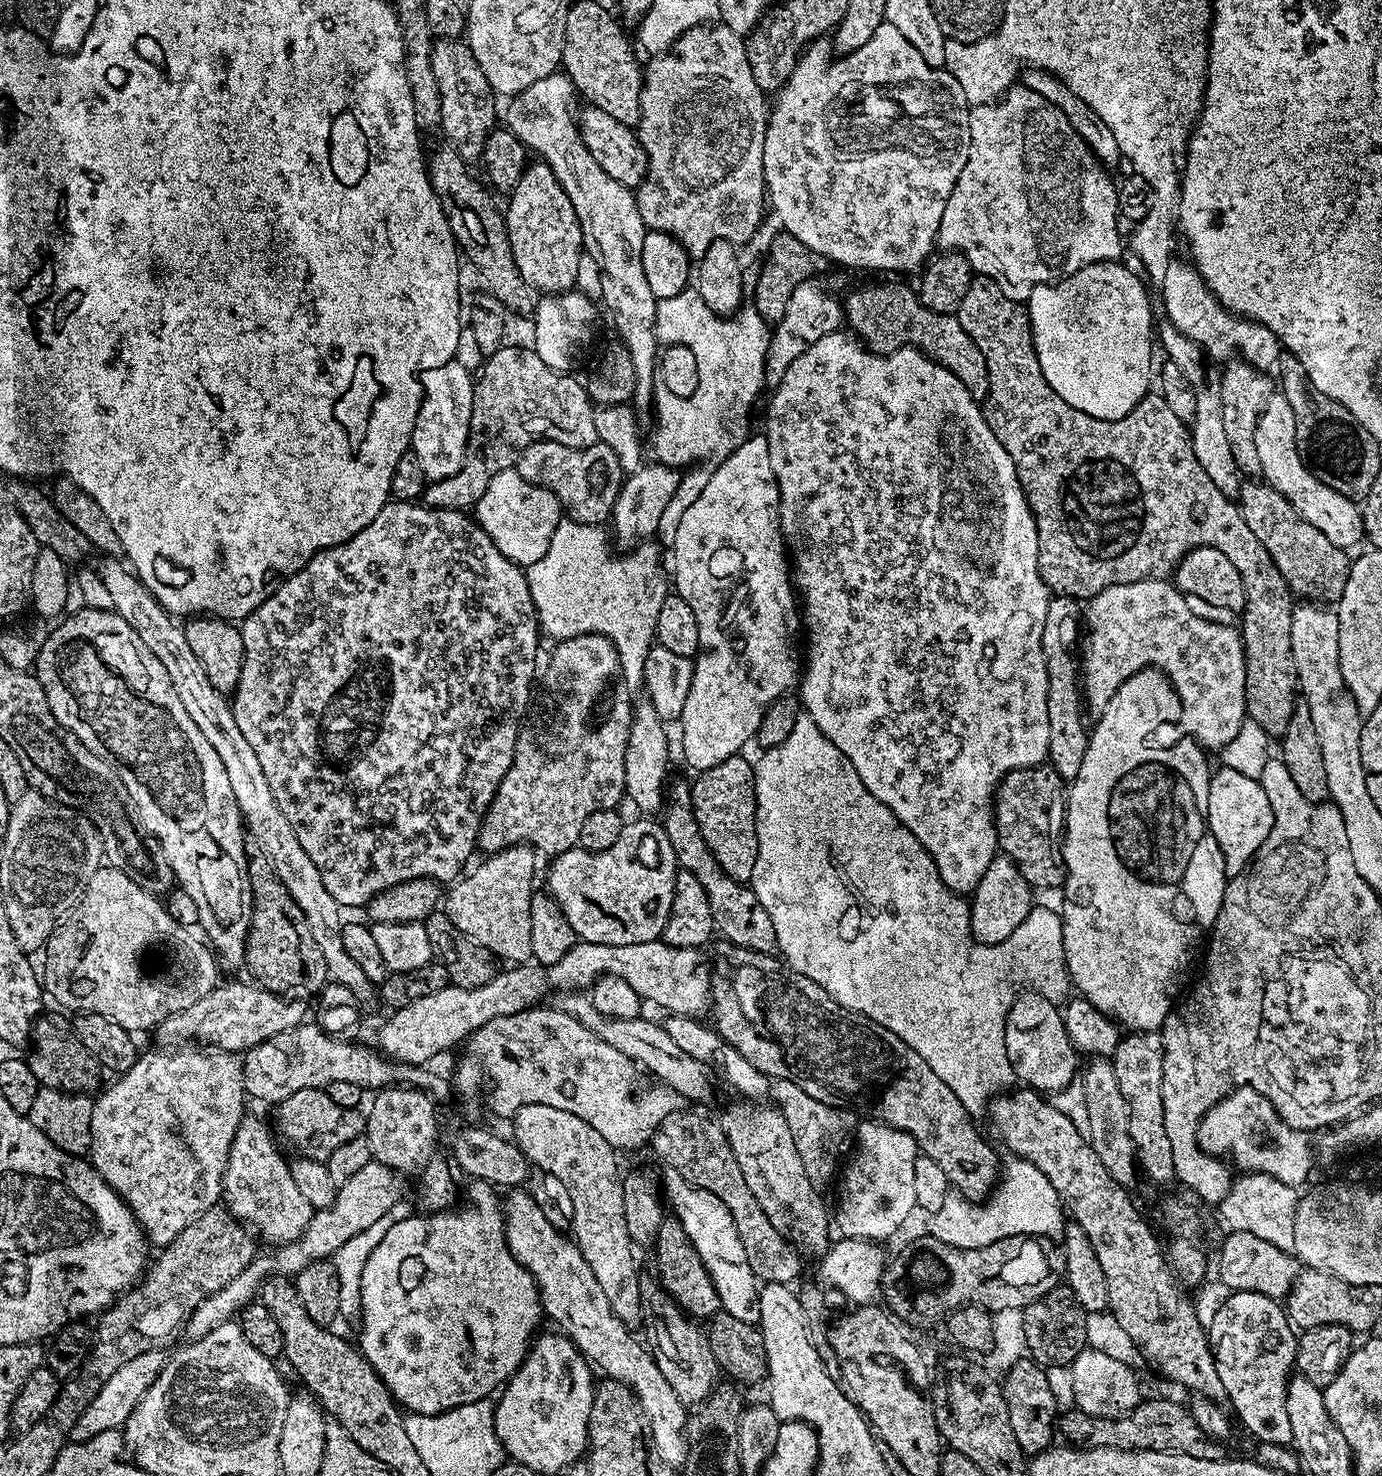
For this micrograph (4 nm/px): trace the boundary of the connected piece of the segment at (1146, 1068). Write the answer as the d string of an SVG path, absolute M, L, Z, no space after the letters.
M1159 1031L1133 1032L1125 1035L1110 1057L1113 1072L1117 1076L1118 1087L1128 1103L1129 1132L1139 1151L1161 1151L1170 1153L1172 1141L1165 1136L1165 1118L1162 1100L1163 1046Z

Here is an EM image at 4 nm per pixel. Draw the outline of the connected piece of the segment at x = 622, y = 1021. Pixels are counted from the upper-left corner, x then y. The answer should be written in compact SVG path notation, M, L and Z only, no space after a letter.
M580 990L557 991L551 997L550 1004L560 1012L570 1014L570 1018L582 1022L586 1030L590 1030L595 1036L602 1038L610 1046L614 1046L614 1050L618 1050L629 1060L636 1062L640 1059L661 1080L657 1081L665 1089L675 1093L677 1097L685 1096L688 1100L704 1100L711 1094L712 1088L708 1085L709 1073L705 1065L680 1050L674 1038L666 1034L663 1023L656 1021L655 1024L652 1020L644 1020L645 1018L610 1018L602 1014L598 1006L594 1006L591 995Z

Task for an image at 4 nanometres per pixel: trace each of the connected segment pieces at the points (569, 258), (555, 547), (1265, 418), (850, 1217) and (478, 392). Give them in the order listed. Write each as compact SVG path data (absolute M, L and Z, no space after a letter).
M543 162L529 163L507 200L508 241L510 250L514 250L514 262L518 262L518 274L522 274L522 278L526 278L528 285L540 294L559 294L575 289L579 256L585 252L584 235L582 226L578 222L578 214L566 190L558 182L552 167Z
M561 519L546 554L542 554L538 562L527 565L528 589L532 604L536 607L539 627L545 633L548 631L553 641L581 636L584 632L599 632L616 645L616 653L620 655L620 664L625 673L640 674L644 671L648 649L654 644L658 610L662 610L662 602L670 595L670 580L664 577L664 568L660 565L660 548L652 544L656 542L637 543L629 551L633 551L629 556L615 556L604 530L599 524L577 524L575 520Z
M1273 394L1266 402L1266 410L1260 415L1256 427L1258 442L1258 462L1262 462L1262 476L1267 484L1278 490L1310 522L1317 530L1322 530L1334 546L1352 550L1359 540L1365 539L1364 513L1358 507L1357 501L1346 498L1330 486L1318 482L1314 474L1304 465L1300 452L1296 448L1296 409L1292 401L1282 394Z
M861 1119L854 1129L856 1153L848 1165L843 1165L840 1180L840 1197L837 1198L834 1224L840 1227L840 1236L849 1240L866 1240L878 1242L882 1236L888 1236L900 1228L900 1223L916 1208L914 1198L914 1162L918 1155L916 1139L908 1132L891 1128L888 1123L879 1119Z
M503 346L494 355L487 357L474 380L474 406L470 414L470 434L468 435L468 445L466 446L464 468L458 470L458 474L454 474L450 478L429 483L428 487L424 489L423 503L430 508L471 509L480 501L482 494L486 494L486 486L490 486L490 478L494 478L494 474L498 474L502 470L513 467L516 459L522 454L522 450L526 450L536 440L553 440L562 446L570 446L571 448L594 447L598 442L598 426L594 426L594 405L592 399L588 396L587 387L581 381L579 384L574 377L575 375L559 372L550 366L546 366L546 362L542 362L542 358L538 358L538 354L531 347L509 348L509 346Z

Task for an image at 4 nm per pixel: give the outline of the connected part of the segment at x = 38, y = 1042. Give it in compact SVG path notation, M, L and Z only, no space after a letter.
M44 1014L33 1023L30 1037L32 1053L26 1056L30 1070L37 1085L69 1094L95 1093L101 1087L102 1065L95 1056L88 1053L87 1043L77 1033L77 1037L72 1033L72 1024L67 1020L69 1017L64 1016Z

